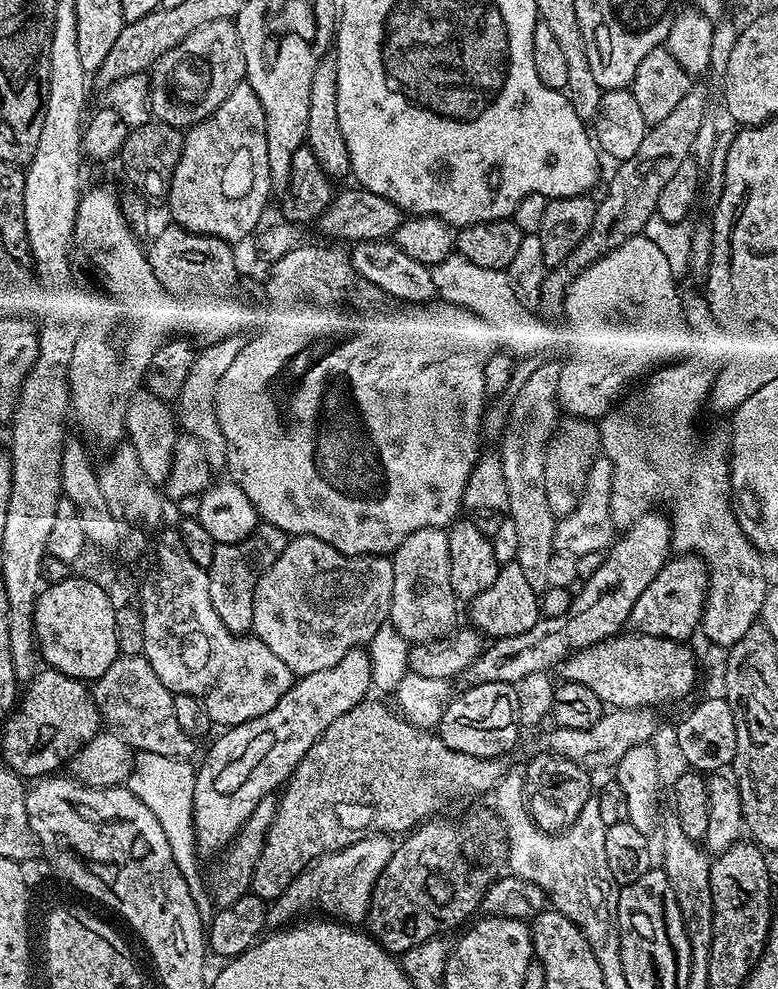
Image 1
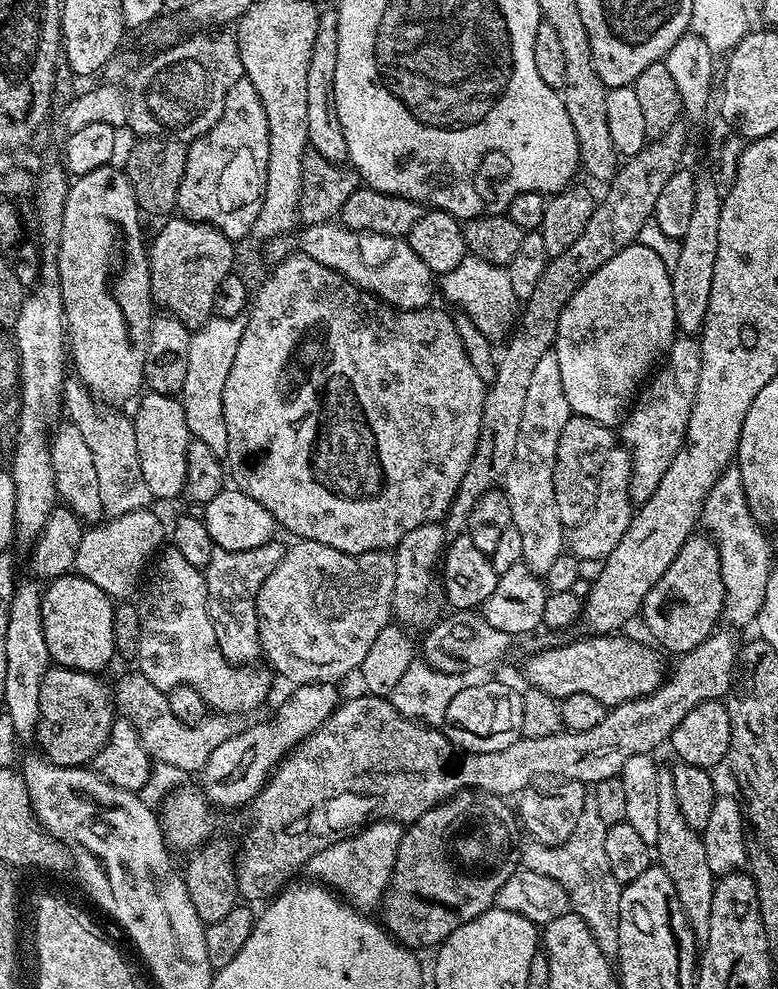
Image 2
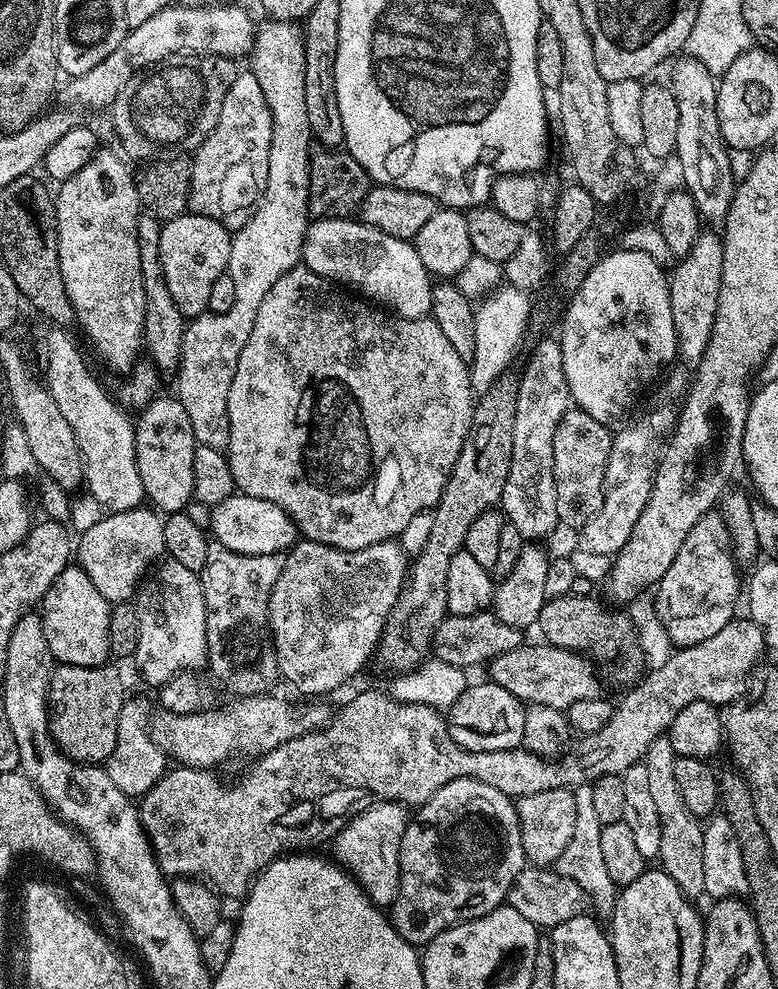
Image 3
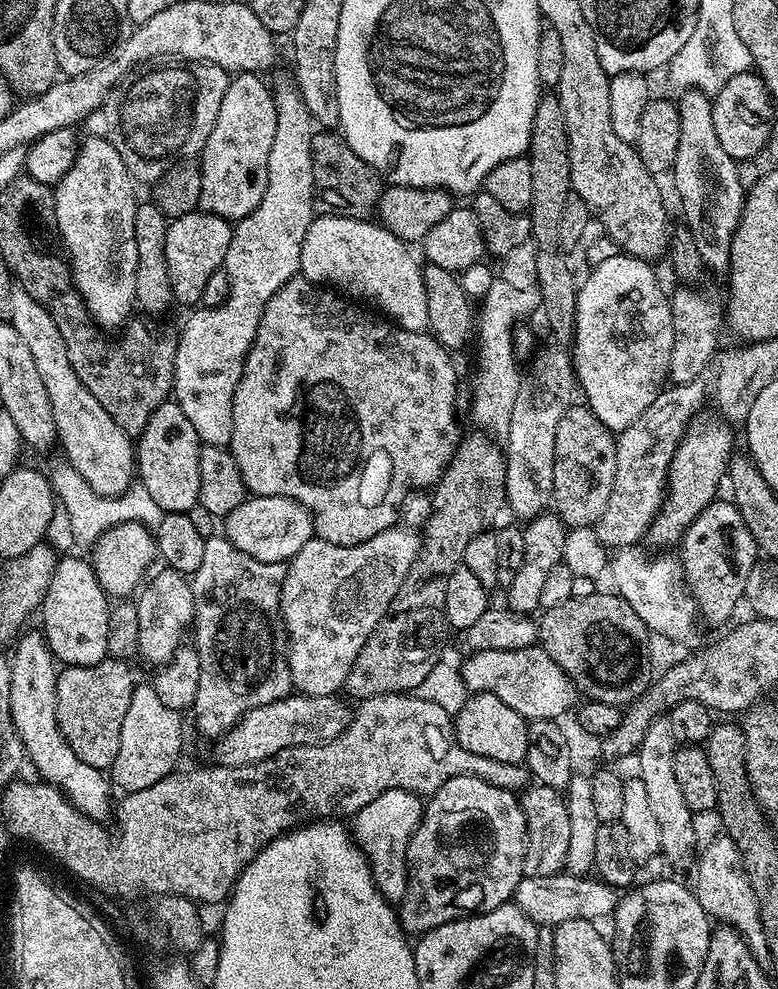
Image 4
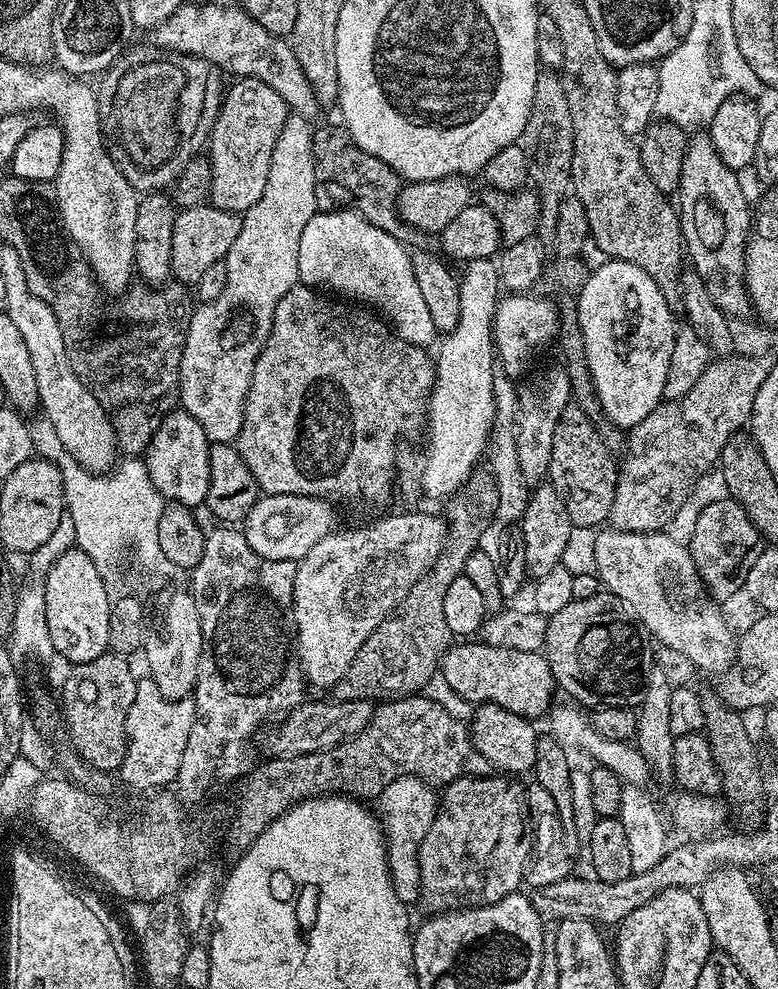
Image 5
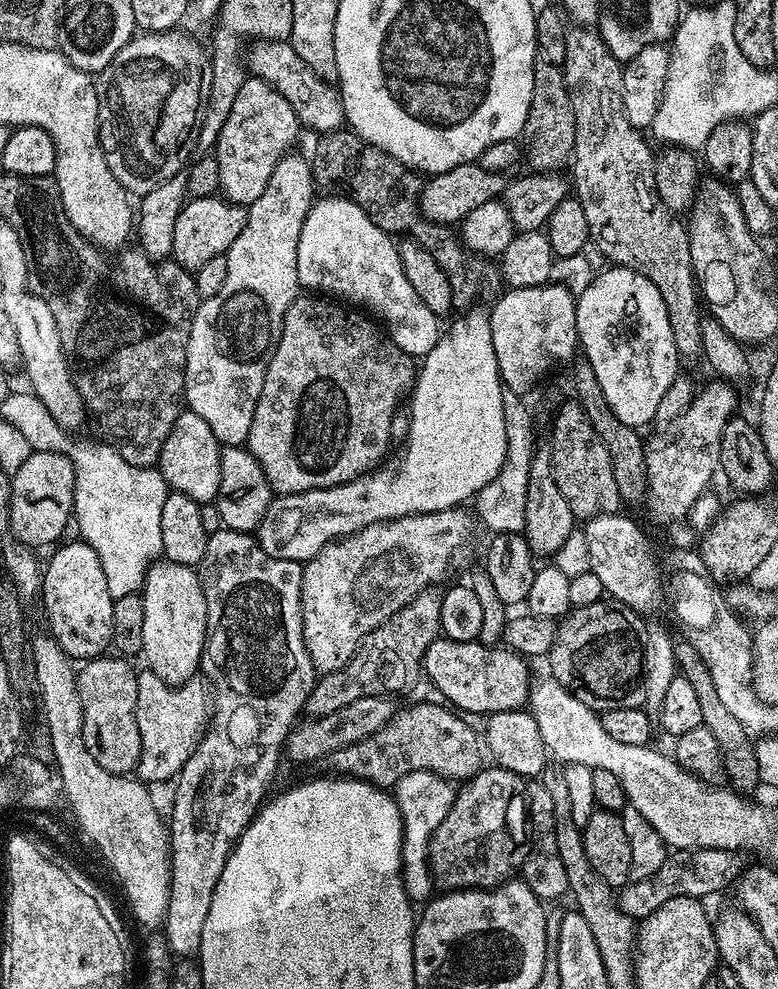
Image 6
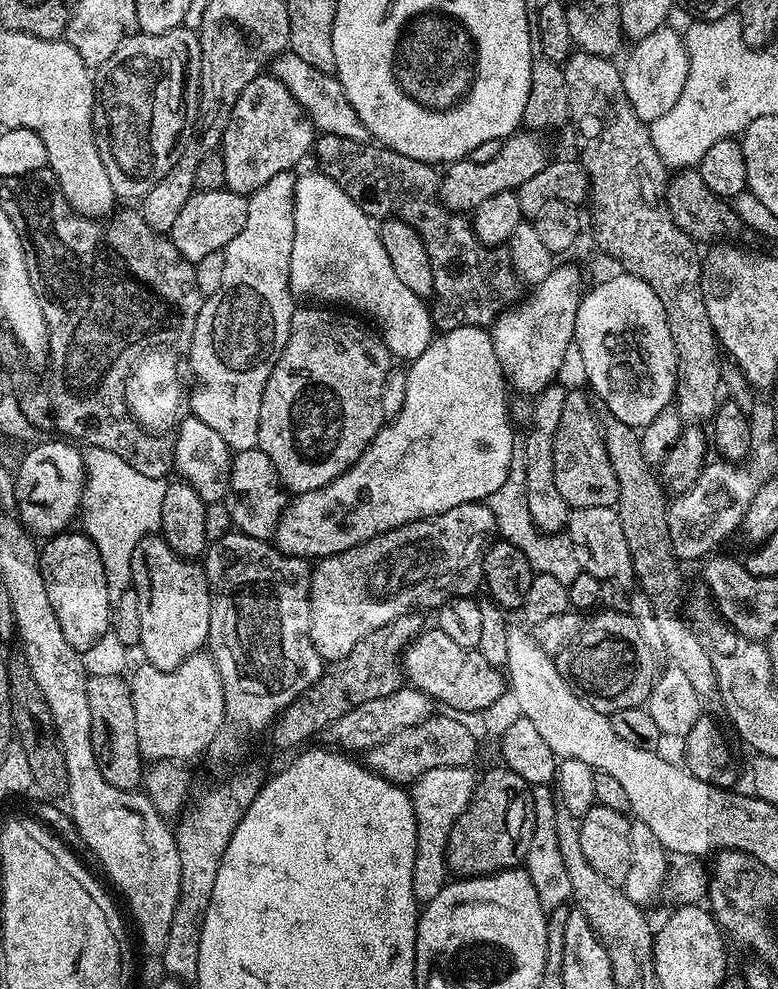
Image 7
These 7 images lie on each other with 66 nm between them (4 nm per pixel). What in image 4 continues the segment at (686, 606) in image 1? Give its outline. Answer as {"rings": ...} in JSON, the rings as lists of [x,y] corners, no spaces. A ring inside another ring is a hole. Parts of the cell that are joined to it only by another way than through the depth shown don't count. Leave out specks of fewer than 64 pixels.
{"rings":[[[717,498],[698,514],[678,545],[678,559],[684,568],[684,583],[693,600],[699,619],[708,624],[727,625],[736,607],[745,599],[744,591],[750,574],[758,563],[758,551],[750,530],[736,505],[728,498]],[[736,544],[736,564],[728,553],[728,547]]]}

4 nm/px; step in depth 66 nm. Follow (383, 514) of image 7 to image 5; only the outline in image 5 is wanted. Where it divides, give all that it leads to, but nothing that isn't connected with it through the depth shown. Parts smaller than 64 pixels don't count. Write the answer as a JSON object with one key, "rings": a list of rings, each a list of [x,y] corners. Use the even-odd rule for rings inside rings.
{"rings":[[[495,259],[469,260],[463,265],[464,276],[459,277],[462,314],[454,331],[443,337],[444,345],[440,353],[435,353],[436,381],[432,387],[432,396],[428,399],[426,428],[428,424],[428,453],[423,453],[425,466],[423,495],[432,500],[443,501],[460,491],[465,483],[477,471],[480,459],[485,459],[489,451],[490,437],[495,422],[494,384],[497,377],[492,372],[494,366],[493,324],[498,301],[502,296],[500,269]],[[264,494],[242,522],[250,550],[267,560],[301,560],[309,550],[333,531],[332,504],[328,498],[298,494]]]}

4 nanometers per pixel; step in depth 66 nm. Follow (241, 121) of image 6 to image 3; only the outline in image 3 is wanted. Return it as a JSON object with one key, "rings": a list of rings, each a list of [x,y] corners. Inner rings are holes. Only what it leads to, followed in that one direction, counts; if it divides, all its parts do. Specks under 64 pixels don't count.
{"rings":[[[251,70],[237,71],[230,90],[226,90],[226,102],[222,102],[222,114],[214,130],[210,130],[191,157],[189,209],[200,216],[214,218],[214,222],[222,222],[230,230],[243,226],[264,193],[271,137],[272,115],[270,106],[266,106],[266,94],[258,86],[258,78],[254,78]]]}

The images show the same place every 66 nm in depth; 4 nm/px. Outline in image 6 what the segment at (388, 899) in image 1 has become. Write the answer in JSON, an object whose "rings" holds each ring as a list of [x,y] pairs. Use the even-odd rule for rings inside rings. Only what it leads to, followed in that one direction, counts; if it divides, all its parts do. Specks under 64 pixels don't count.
{"rings":[[[499,766],[481,767],[470,780],[459,785],[450,814],[442,818],[442,826],[430,842],[428,861],[432,883],[440,890],[483,888],[491,890],[513,879],[523,869],[530,856],[530,821],[525,777]]]}

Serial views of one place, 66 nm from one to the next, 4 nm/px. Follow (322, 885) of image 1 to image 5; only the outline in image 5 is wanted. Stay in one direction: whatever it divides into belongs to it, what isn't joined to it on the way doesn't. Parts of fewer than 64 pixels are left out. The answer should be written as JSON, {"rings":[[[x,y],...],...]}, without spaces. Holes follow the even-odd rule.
{"rings":[[[399,776],[390,786],[380,791],[378,819],[384,830],[384,845],[388,848],[388,869],[394,882],[394,890],[402,902],[412,906],[420,900],[420,867],[418,850],[430,822],[434,822],[438,807],[438,792],[433,785],[416,776]]]}

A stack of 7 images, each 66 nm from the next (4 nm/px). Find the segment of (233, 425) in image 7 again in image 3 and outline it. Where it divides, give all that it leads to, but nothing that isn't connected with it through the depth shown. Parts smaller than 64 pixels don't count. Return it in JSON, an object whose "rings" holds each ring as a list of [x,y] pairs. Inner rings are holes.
{"rings":[[[291,20],[263,21],[265,24],[255,29],[250,53],[250,70],[266,94],[266,106],[270,106],[272,115],[272,137],[270,138],[270,162],[266,174],[266,186],[260,196],[260,203],[252,210],[252,216],[240,228],[232,232],[232,245],[228,259],[227,275],[234,278],[234,306],[226,314],[205,312],[193,319],[185,327],[180,367],[174,373],[176,399],[186,406],[190,426],[194,426],[194,438],[197,444],[211,448],[227,449],[230,442],[230,418],[226,410],[226,398],[230,398],[230,382],[234,382],[234,370],[242,354],[242,346],[254,330],[254,318],[258,318],[258,306],[262,298],[282,278],[284,272],[301,263],[304,250],[304,236],[308,233],[310,217],[308,215],[308,191],[310,190],[310,150],[313,145],[310,117],[306,115],[306,50],[304,33],[299,23]]]}

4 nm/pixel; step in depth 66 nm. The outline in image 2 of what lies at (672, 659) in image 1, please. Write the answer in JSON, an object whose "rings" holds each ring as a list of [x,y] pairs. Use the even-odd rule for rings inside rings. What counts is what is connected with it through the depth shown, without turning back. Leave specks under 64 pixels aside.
{"rings":[[[588,634],[585,640],[572,640],[557,648],[544,648],[524,664],[524,676],[531,687],[554,698],[570,694],[590,694],[606,706],[637,700],[654,691],[666,679],[666,668],[652,648],[627,640],[624,634]]]}

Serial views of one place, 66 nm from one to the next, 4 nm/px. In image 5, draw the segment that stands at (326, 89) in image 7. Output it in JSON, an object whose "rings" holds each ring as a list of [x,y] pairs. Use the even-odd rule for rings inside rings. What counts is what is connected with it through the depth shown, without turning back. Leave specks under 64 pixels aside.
{"rings":[[[184,2],[178,10],[174,10],[174,14],[170,14],[170,18],[166,18],[166,22],[162,22],[162,26],[151,29],[150,36],[165,53],[181,52],[184,56],[197,56],[216,65],[221,73],[233,72],[233,77],[236,78],[249,76],[258,82],[266,82],[270,90],[278,90],[278,94],[282,94],[282,102],[286,102],[289,110],[310,122],[315,121],[316,115],[321,115],[322,109],[314,94],[314,86],[310,86],[310,81],[306,79],[306,70],[302,70],[291,43],[285,37],[275,36],[273,32],[266,30],[266,26],[259,24],[243,7],[227,8],[224,4]]]}

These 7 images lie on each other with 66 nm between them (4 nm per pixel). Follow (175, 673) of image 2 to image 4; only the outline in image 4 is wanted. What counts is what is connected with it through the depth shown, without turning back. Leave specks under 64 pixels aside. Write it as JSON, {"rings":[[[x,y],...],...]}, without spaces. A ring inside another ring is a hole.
{"rings":[[[163,570],[152,581],[139,589],[134,603],[138,610],[139,655],[145,656],[152,666],[167,664],[172,655],[182,646],[180,631],[193,623],[196,604],[192,600],[192,585],[179,572]]]}

